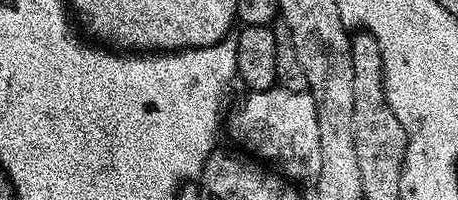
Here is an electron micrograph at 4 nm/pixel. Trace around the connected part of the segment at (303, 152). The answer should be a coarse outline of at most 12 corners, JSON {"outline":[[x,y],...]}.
{"outline":[[309,90],[250,91],[230,131],[295,184],[317,180]]}

